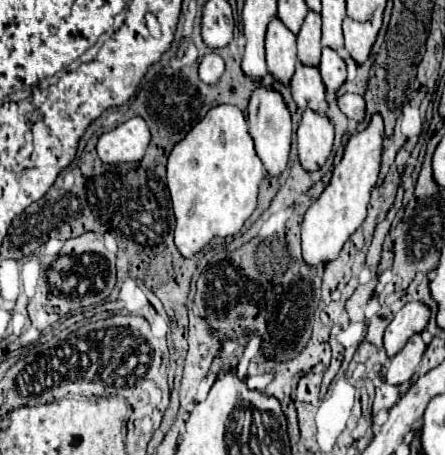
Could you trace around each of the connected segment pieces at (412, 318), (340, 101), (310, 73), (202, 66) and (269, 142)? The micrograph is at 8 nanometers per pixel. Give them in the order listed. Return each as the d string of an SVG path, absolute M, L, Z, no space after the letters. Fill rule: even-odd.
M413 301L413 303L407 303L397 315L395 319L389 323L389 327L385 329L385 335L383 335L383 345L385 345L385 351L387 351L387 357L395 357L407 343L407 339L419 331L425 329L429 321L429 309L419 303L419 301Z
M343 93L341 97L337 97L337 105L349 119L355 119L355 121L361 121L365 113L365 101L361 95L355 95L355 93Z
M297 63L297 69L291 79L291 95L299 109L311 107L313 111L317 111L319 105L327 99L327 89L321 81L319 69Z
M215 51L205 53L205 55L201 57L201 61L199 61L199 77L201 77L205 83L209 83L209 85L213 85L213 83L219 81L219 77L223 75L223 69L225 69L223 59L221 59L221 55L215 53Z
M261 85L251 93L249 99L249 111L247 111L247 121L249 121L249 133L255 141L255 151L259 159L263 161L265 169L269 175L279 175L283 173L287 159L289 159L289 149L291 149L291 113L281 97L271 85Z

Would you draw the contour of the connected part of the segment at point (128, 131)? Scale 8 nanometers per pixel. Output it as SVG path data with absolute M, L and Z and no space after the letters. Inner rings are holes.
M133 117L119 127L103 133L97 141L97 153L103 163L139 161L149 145L149 131L143 117Z

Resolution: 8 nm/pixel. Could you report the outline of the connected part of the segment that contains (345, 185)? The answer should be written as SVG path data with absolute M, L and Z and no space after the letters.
M373 113L367 127L349 137L341 161L335 165L333 175L323 189L323 193L309 205L303 219L303 257L307 265L325 265L335 259L345 245L345 241L353 235L353 231L363 223L365 209L369 203L369 193L375 187L381 163L383 149L383 121L379 113Z

